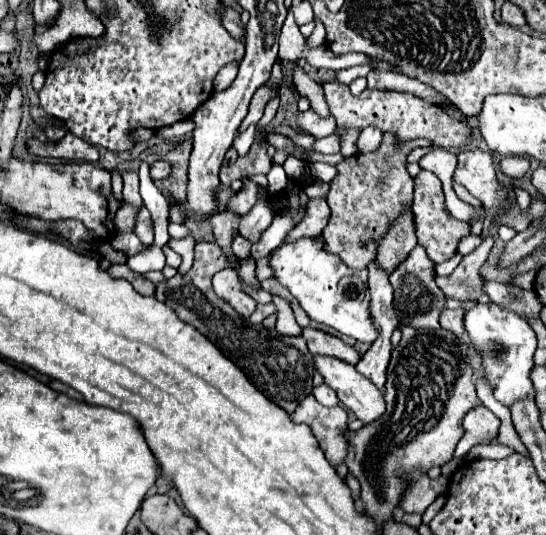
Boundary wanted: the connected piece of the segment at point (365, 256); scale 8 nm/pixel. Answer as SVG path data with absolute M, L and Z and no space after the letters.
M384 134L380 146L374 152L356 154L338 164L338 174L330 182L330 192L326 196L332 210L332 218L324 228L322 236L326 240L328 252L340 256L350 268L366 268L370 260L376 258L376 244L386 234L390 222L400 216L402 208L412 204L414 180L406 172L406 156L416 146L432 146L430 140L404 140L396 150L396 136Z

